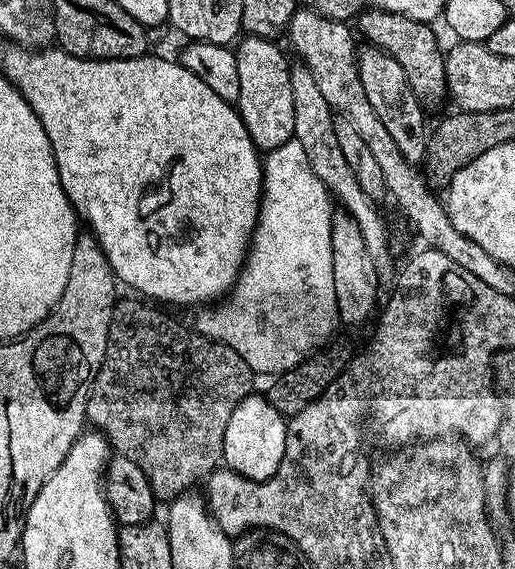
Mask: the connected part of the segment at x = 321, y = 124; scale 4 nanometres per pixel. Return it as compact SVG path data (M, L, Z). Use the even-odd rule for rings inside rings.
M298 64L290 71L292 76L292 108L296 108L296 124L294 125L293 141L304 147L304 153L308 156L308 164L312 164L312 172L323 184L326 190L332 195L333 201L338 202L343 211L352 216L356 228L364 235L364 248L368 248L368 256L376 265L379 281L391 283L396 276L394 260L390 252L390 234L386 231L386 222L382 214L377 210L375 199L370 198L360 188L356 181L356 172L348 168L348 160L344 160L344 148L336 141L336 128L334 127L335 113L330 109L328 100L324 100L320 88L316 88L316 80L307 72L305 66Z

